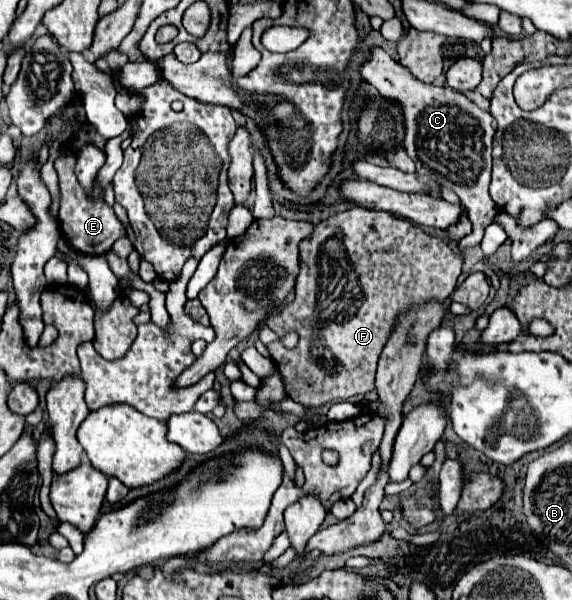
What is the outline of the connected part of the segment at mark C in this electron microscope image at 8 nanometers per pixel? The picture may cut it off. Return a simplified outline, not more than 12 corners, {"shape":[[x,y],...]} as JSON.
{"shape":[[381,47],[361,77],[405,115],[419,177],[449,187],[483,239],[493,115],[421,83]]}

